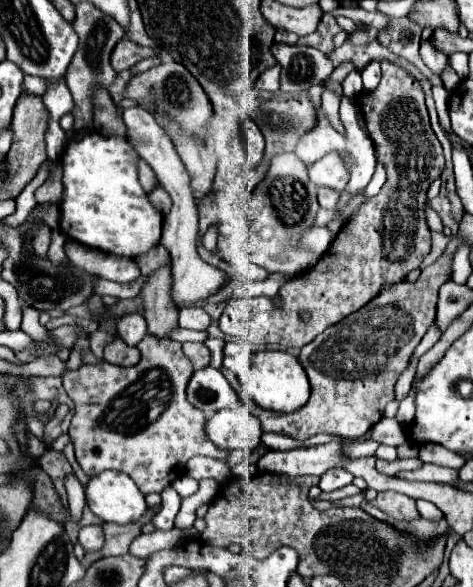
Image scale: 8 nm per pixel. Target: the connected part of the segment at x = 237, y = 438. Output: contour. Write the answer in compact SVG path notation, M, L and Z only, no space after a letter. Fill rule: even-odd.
M230 407L216 411L204 427L208 439L220 449L252 451L260 443L260 421L244 407Z

